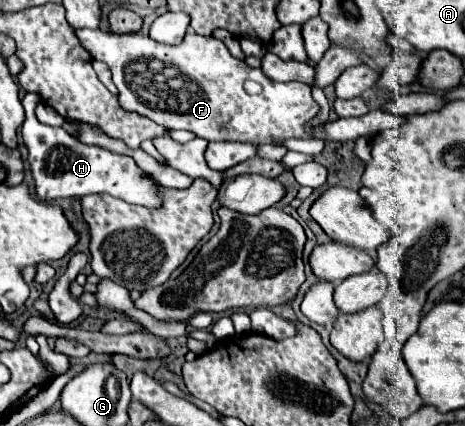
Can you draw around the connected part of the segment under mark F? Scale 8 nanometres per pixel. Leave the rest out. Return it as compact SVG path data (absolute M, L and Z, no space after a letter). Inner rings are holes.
M79 29L77 37L81 45L91 53L93 59L99 59L109 65L113 73L113 83L119 89L119 103L127 111L135 111L139 115L149 117L151 121L167 127L167 129L187 129L193 131L197 137L203 137L207 141L211 139L235 139L235 141L247 141L253 145L281 145L287 139L303 139L303 137L315 137L323 141L353 141L359 137L371 137L383 129L391 129L395 125L403 123L403 117L389 113L389 111L369 111L363 117L355 119L335 119L335 121L323 121L319 125L311 125L311 121L319 115L319 105L311 97L311 87L299 81L291 83L277 83L263 75L261 69L251 69L241 59L233 57L229 49L223 45L223 41L215 37L203 37L195 31L189 31L185 39L171 47L171 45L159 45L151 41L145 35L139 33L103 33L95 29ZM255 81L261 83L259 93L247 93L245 83Z

